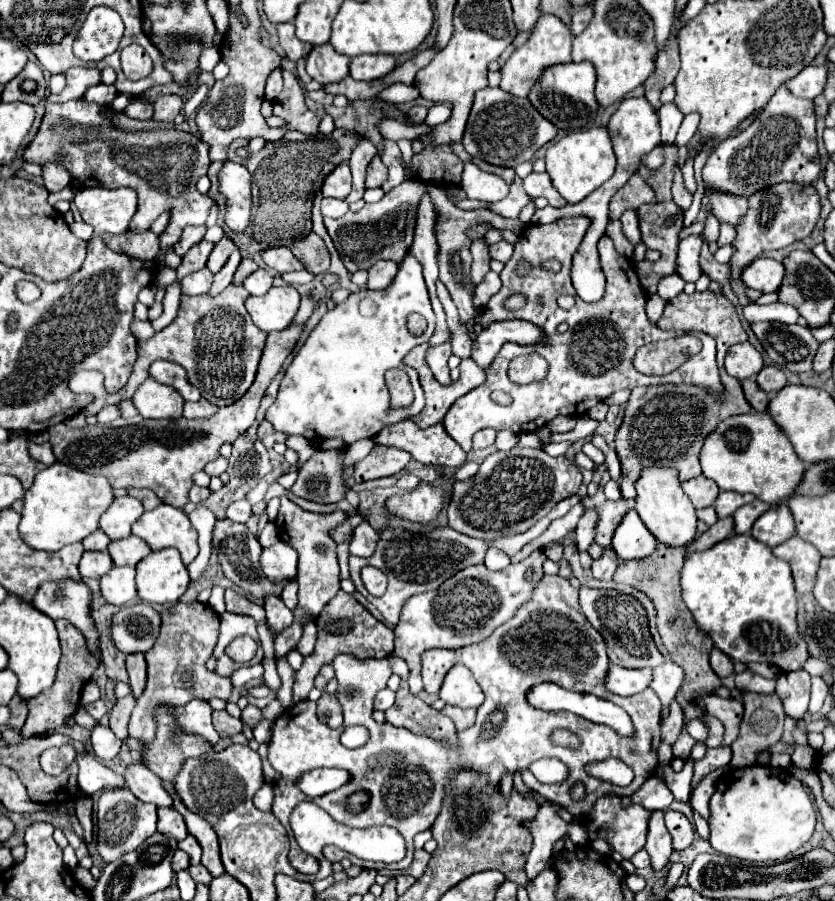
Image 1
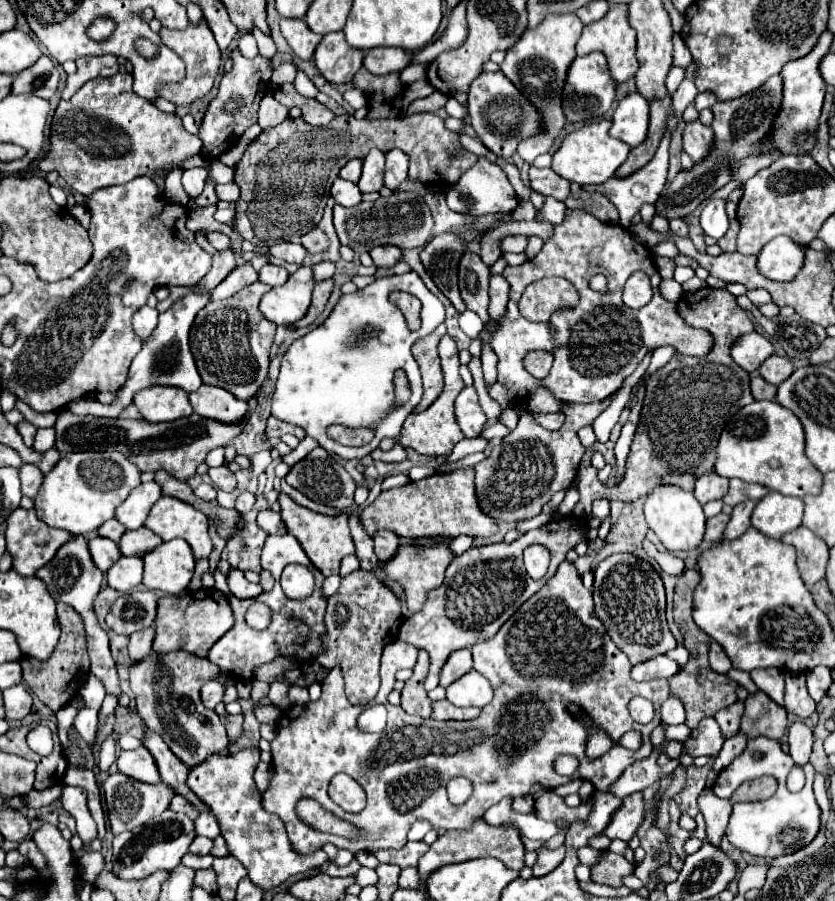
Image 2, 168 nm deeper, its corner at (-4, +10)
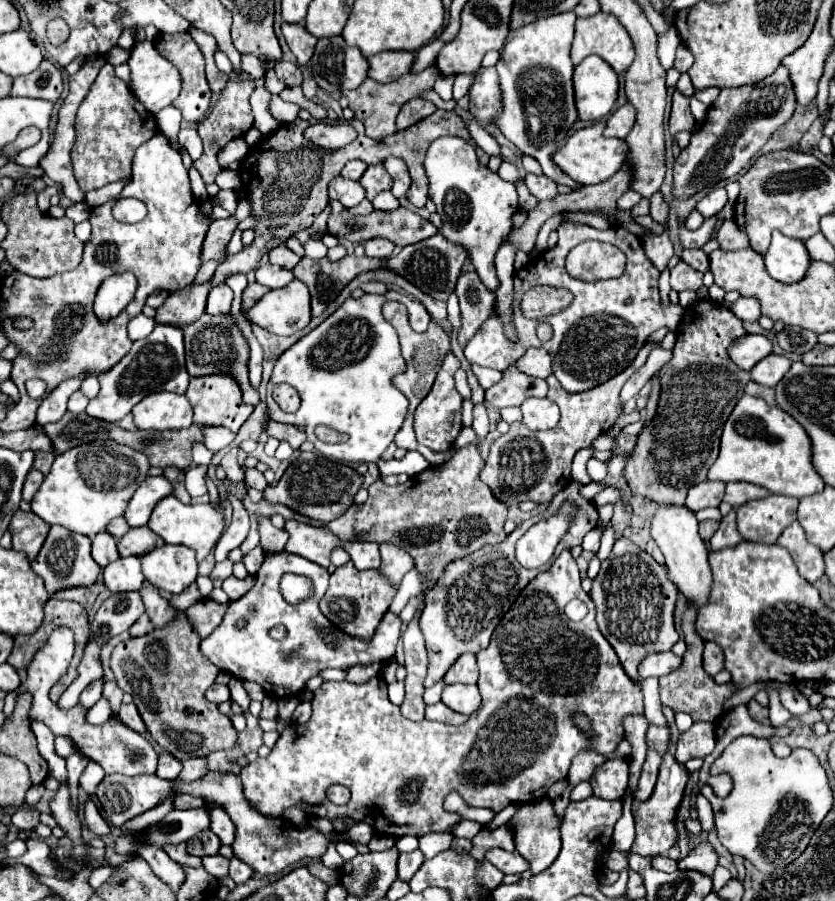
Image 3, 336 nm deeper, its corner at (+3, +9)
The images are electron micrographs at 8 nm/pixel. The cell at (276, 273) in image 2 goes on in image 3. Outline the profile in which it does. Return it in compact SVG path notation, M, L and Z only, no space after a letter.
M265 263L265 265L259 265L255 269L255 275L257 275L257 281L269 289L281 289L285 287L291 279L293 279L293 273L289 269L283 269L283 267L277 267L273 263Z

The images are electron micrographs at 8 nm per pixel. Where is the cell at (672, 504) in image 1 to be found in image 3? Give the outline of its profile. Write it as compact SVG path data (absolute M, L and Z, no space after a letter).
M659 505L651 519L651 537L659 545L665 565L669 569L669 579L677 585L687 601L695 601L699 607L709 597L711 569L707 563L707 547L697 533L697 517L685 505Z

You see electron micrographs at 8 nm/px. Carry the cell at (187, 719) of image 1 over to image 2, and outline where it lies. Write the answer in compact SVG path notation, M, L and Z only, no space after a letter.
M208 682L202 686L202 702L208 708L214 708L218 702L222 702L224 698L224 690L226 686L222 686L220 682Z

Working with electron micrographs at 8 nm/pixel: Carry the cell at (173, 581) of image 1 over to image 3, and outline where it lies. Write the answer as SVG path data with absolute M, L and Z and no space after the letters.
M163 545L141 557L145 581L167 593L181 593L197 577L195 553L185 545Z

